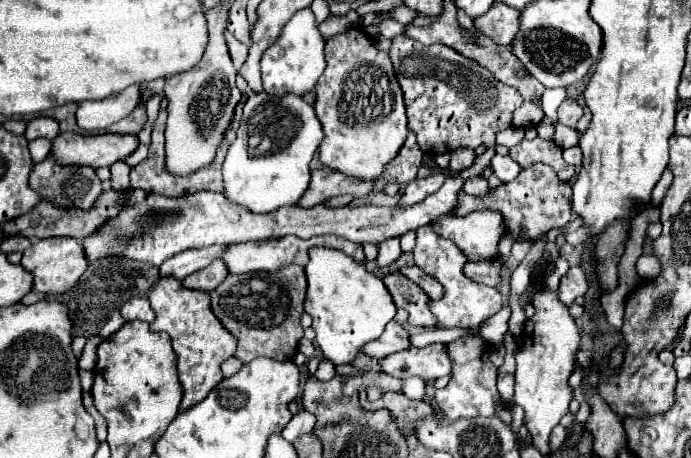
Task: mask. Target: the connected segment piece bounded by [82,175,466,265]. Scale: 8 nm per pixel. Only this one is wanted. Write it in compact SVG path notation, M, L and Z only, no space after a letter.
M450 175L436 193L426 197L426 201L410 207L346 205L340 209L326 209L324 205L316 205L312 209L304 209L298 205L286 205L270 213L250 213L248 209L242 209L240 205L228 201L224 193L200 191L188 197L162 197L136 189L130 191L132 207L124 209L114 221L108 221L100 233L86 237L82 243L88 261L96 261L104 255L124 255L152 265L162 265L168 257L184 249L208 247L214 243L262 241L262 239L286 237L286 235L296 235L300 239L310 239L316 235L338 235L354 243L378 245L384 239L400 237L408 231L416 231L418 227L430 225L430 221L442 215L454 213L454 209L458 207L458 193L464 189L464 183L466 179L458 175Z

